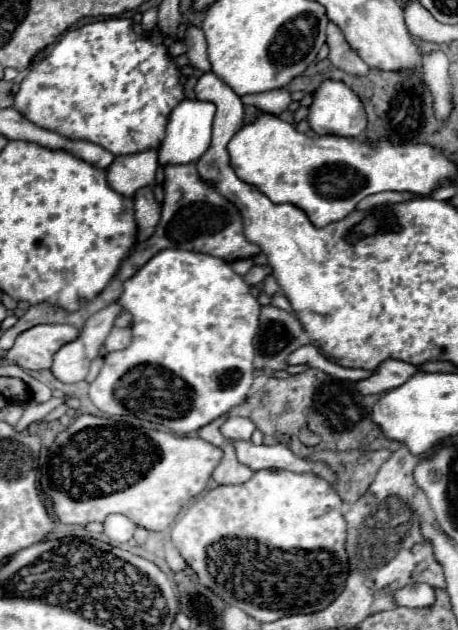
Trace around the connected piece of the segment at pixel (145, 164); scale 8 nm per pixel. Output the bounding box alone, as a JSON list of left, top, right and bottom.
[107,149,159,197]

